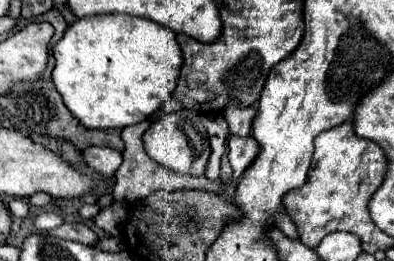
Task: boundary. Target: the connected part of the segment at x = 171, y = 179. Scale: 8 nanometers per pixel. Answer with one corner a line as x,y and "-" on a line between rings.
144,120
140,122
138,126
130,126
130,128
124,128
122,130
122,140
124,140
124,162
122,166
116,170
116,186
114,186
114,200
116,202
134,202
134,200
144,200
146,196
150,196
154,190
170,190
170,188
176,188
176,190
182,190
182,188
194,188
194,190
206,190
206,192
222,192
224,184
222,180
208,180
206,176
200,176
200,178
184,178
182,174
172,174
172,170
168,170
166,166
160,166
158,162
152,162
148,158
148,154
144,152
142,148
142,136
144,132
148,130
152,122
150,120

